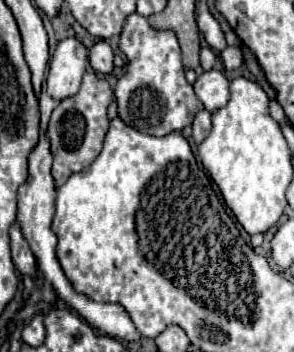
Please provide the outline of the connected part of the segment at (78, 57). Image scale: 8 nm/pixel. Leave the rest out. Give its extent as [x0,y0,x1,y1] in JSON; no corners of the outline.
[46,37,88,101]

